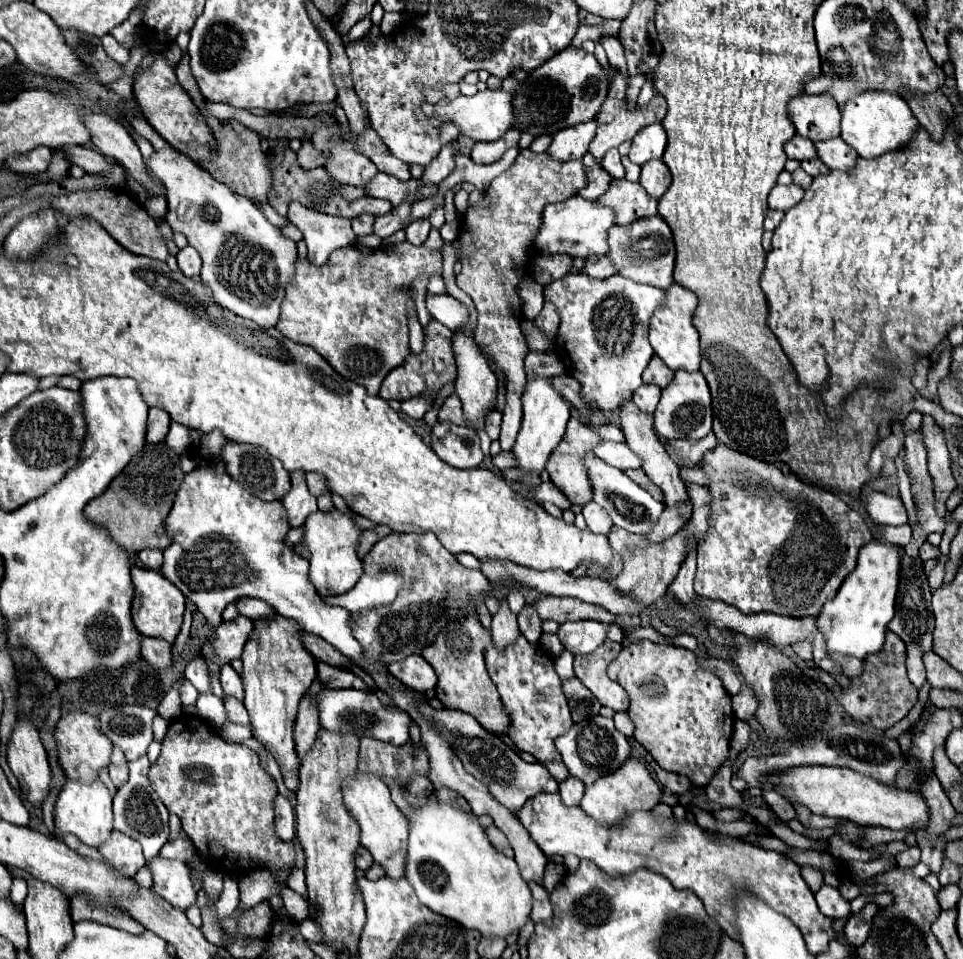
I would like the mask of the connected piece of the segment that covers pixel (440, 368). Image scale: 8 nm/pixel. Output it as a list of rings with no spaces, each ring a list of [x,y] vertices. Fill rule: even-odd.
[[[430,320],[430,324],[424,328],[424,350],[420,354],[408,354],[408,358],[404,360],[404,364],[400,364],[396,370],[392,370],[380,388],[380,396],[384,400],[408,400],[420,394],[434,394],[440,390],[440,386],[444,386],[446,382],[450,382],[456,376],[456,366],[454,366],[454,354],[450,348],[450,330],[446,326],[442,326],[436,320]]]

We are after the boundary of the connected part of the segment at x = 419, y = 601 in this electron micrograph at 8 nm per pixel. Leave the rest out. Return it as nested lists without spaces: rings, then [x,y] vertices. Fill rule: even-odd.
[[[392,532],[382,538],[366,554],[366,572],[396,570],[404,578],[404,586],[392,606],[376,606],[368,614],[350,614],[352,634],[360,642],[366,658],[380,658],[384,664],[404,660],[422,650],[432,640],[426,638],[430,626],[448,608],[470,608],[476,596],[490,594],[492,586],[480,570],[462,566],[432,532],[398,534]]]

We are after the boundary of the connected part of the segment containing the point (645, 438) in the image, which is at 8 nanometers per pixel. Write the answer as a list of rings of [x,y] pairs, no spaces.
[[[626,402],[620,410],[620,418],[622,418],[622,432],[626,436],[626,444],[630,446],[630,450],[634,454],[638,454],[638,458],[642,458],[642,468],[646,470],[648,478],[662,488],[662,494],[664,494],[664,508],[668,506],[678,506],[680,502],[686,502],[688,500],[688,492],[686,492],[686,486],[684,482],[680,480],[678,476],[678,466],[674,464],[674,460],[668,456],[666,448],[662,446],[660,438],[656,436],[654,432],[654,426],[652,426],[652,414],[644,414],[642,410],[638,410],[634,404]]]

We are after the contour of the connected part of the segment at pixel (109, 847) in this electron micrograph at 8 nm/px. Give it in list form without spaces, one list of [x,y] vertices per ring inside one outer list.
[[[114,830],[110,840],[98,848],[98,852],[104,856],[104,860],[108,864],[112,864],[116,870],[120,870],[120,874],[124,876],[134,876],[144,864],[144,856],[142,856],[142,846],[140,842],[136,842],[134,838]]]

